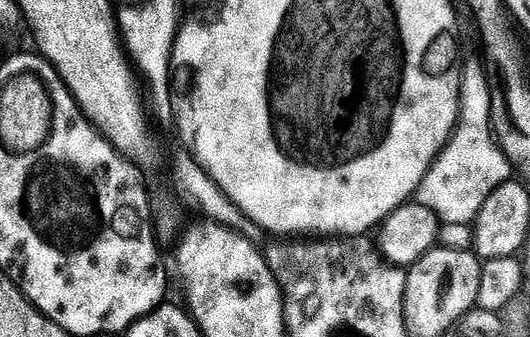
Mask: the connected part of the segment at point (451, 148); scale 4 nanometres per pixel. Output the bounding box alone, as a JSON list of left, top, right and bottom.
[416,63,512,224]

